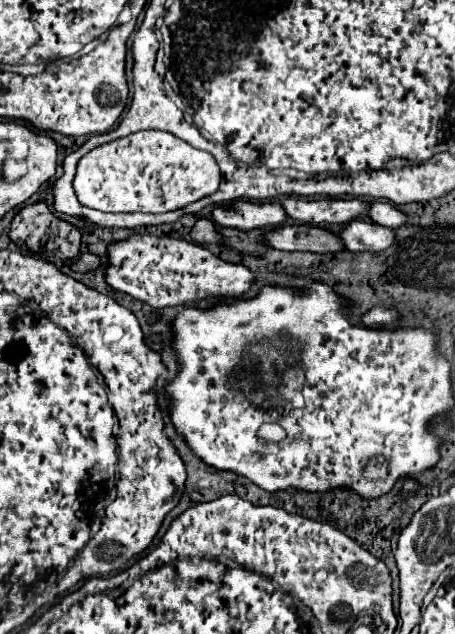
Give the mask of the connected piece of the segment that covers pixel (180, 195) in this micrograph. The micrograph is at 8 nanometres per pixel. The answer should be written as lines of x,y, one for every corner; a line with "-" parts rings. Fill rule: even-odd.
141,130
85,154
79,160
73,186
79,202
83,206
89,204
95,210
163,214
211,196
217,192
219,182
221,172
211,154
185,144
179,138
171,138
169,132
-
101,174
103,178
99,180

